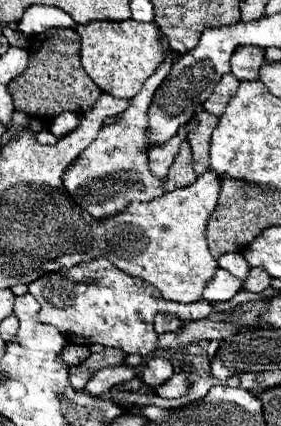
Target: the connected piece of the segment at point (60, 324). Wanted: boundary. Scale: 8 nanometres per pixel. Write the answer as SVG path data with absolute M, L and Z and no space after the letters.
M97 257L89 263L79 263L57 273L47 273L29 283L29 293L41 305L41 323L57 327L69 343L85 347L101 343L103 347L115 347L127 355L135 353L141 357L147 357L157 349L157 333L153 331L153 317L157 313L167 311L179 315L179 319L187 323L205 319L213 311L209 301L195 301L191 305L165 301L147 281L121 273L105 257Z

